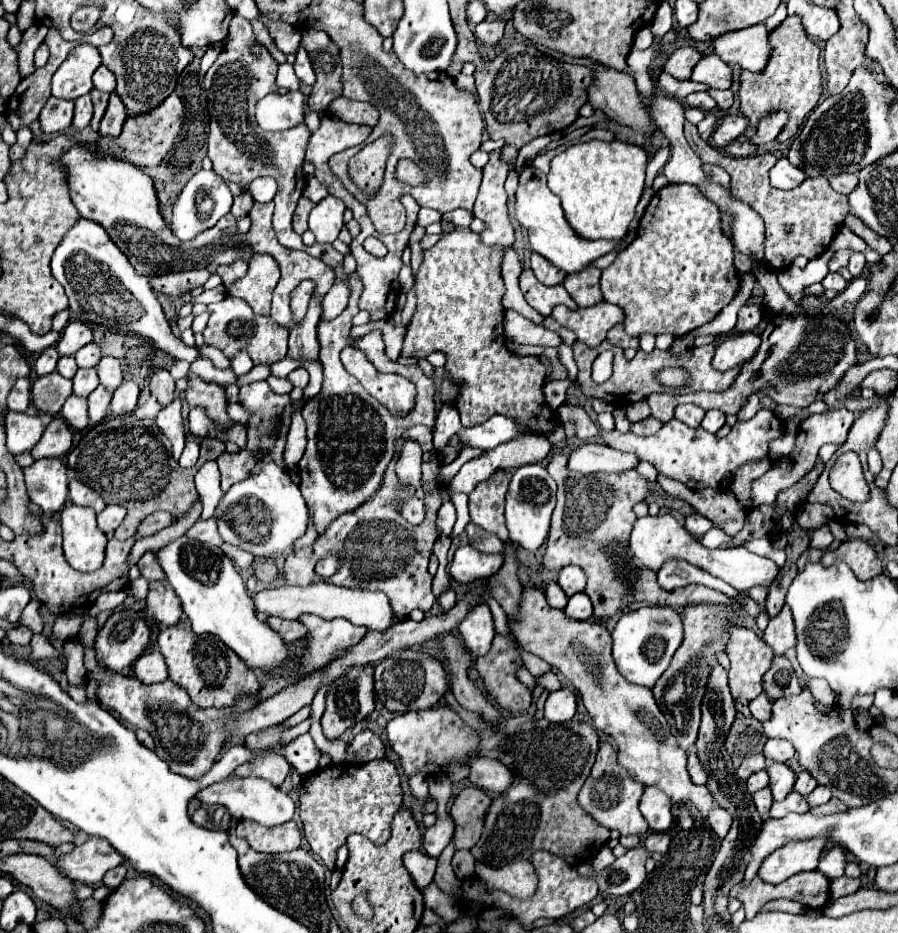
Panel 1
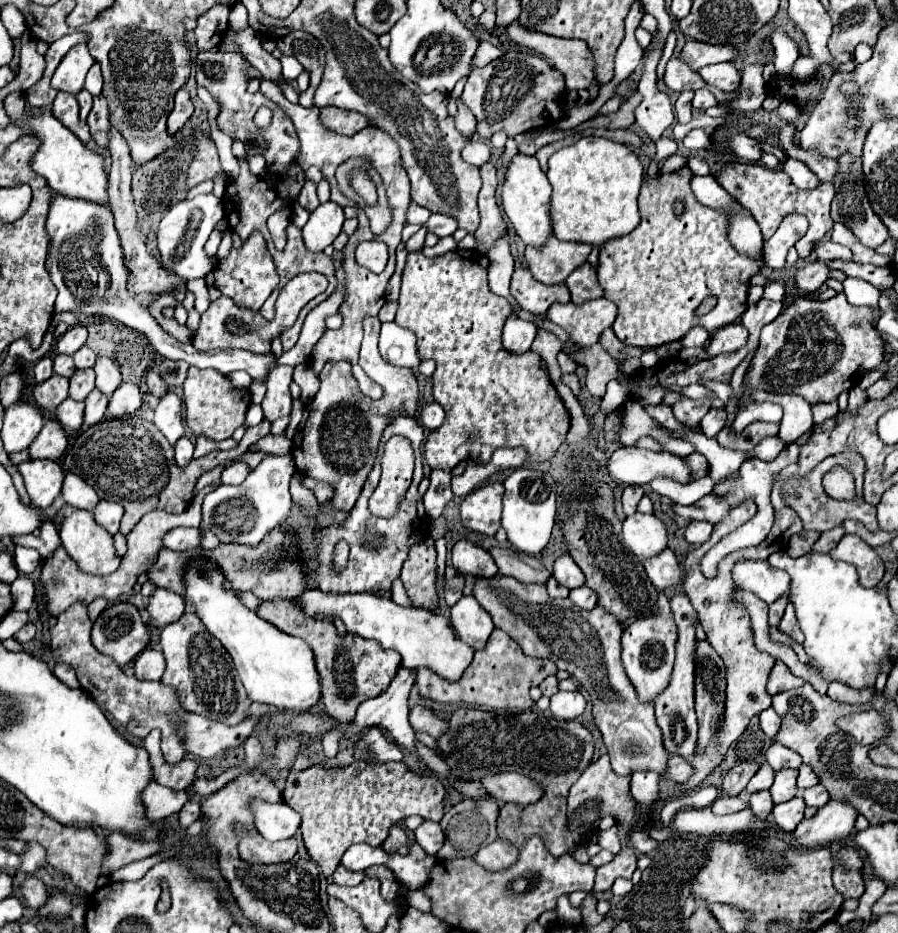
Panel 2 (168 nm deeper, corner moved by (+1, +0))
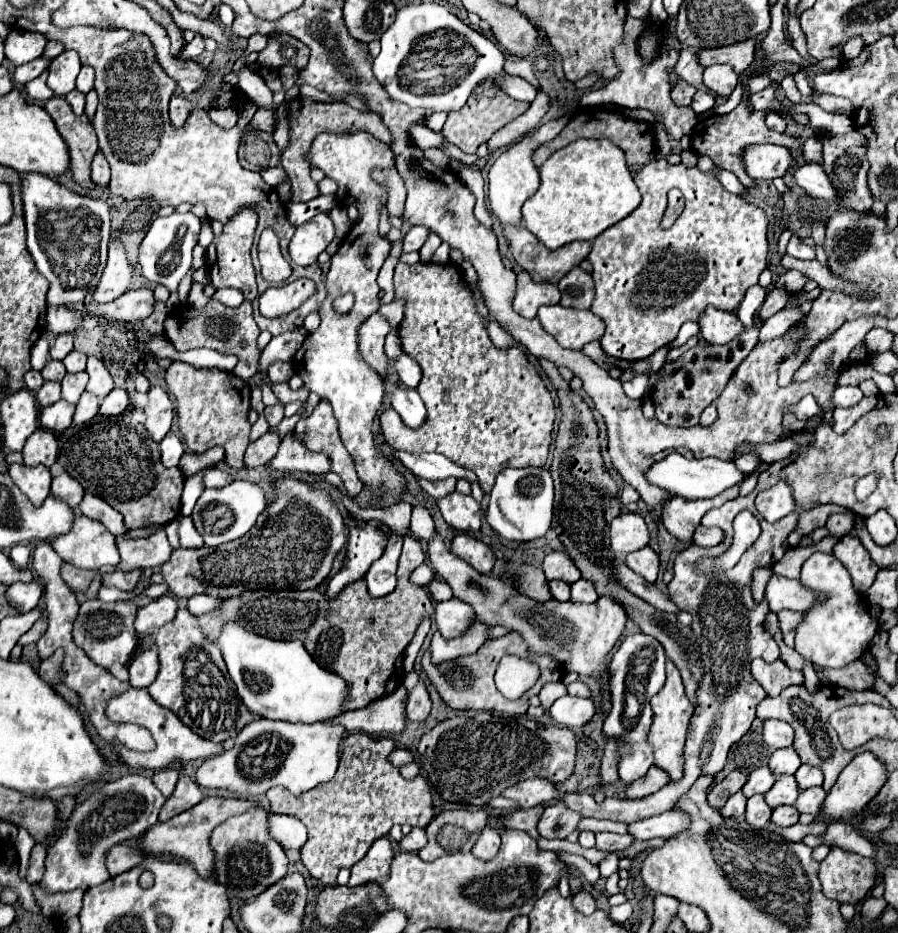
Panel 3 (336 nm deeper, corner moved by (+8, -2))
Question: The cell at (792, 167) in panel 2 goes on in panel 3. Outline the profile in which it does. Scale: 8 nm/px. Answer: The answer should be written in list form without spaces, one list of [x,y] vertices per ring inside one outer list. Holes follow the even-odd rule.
[[[803,164],[803,166],[795,168],[793,178],[795,178],[795,184],[799,188],[803,188],[809,196],[823,198],[827,202],[837,202],[835,190],[833,190],[831,182],[827,180],[827,174],[823,172],[821,164]]]

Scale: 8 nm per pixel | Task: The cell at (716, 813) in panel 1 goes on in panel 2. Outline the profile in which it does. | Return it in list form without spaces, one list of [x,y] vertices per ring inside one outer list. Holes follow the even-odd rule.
[[[720,796],[720,798],[716,798],[716,802],[712,804],[712,812],[718,814],[718,816],[726,816],[726,814],[734,814],[734,812],[742,810],[746,804],[748,804],[748,800],[746,800],[744,796],[736,796],[736,798]]]

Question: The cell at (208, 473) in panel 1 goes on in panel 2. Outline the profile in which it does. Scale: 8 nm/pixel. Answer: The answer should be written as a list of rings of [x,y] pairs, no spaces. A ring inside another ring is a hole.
[[[206,486],[204,490],[198,492],[198,496],[192,500],[192,504],[182,512],[182,514],[168,514],[168,512],[162,512],[162,510],[154,510],[150,514],[146,514],[136,526],[134,530],[128,534],[128,552],[126,556],[122,558],[120,562],[120,568],[108,576],[92,576],[92,574],[86,574],[78,568],[78,564],[66,554],[64,548],[58,548],[54,552],[54,556],[50,560],[44,560],[44,566],[42,566],[42,576],[40,576],[40,582],[44,586],[44,596],[46,596],[46,608],[50,614],[60,614],[62,610],[66,610],[70,604],[74,604],[76,600],[82,600],[86,604],[90,604],[94,598],[98,596],[104,596],[106,600],[110,602],[116,602],[120,594],[126,594],[132,590],[132,586],[136,584],[138,576],[148,572],[148,568],[154,564],[154,558],[158,558],[158,550],[162,548],[162,536],[172,530],[172,528],[190,528],[190,526],[200,526],[200,520],[202,520],[202,512],[200,512],[200,506],[202,506],[202,498],[212,492],[214,486]]]

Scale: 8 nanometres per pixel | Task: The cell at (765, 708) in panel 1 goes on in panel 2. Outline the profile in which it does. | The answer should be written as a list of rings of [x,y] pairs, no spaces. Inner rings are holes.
[[[768,708],[760,714],[760,728],[768,738],[776,740],[776,734],[780,730],[780,716],[774,712],[774,708]]]

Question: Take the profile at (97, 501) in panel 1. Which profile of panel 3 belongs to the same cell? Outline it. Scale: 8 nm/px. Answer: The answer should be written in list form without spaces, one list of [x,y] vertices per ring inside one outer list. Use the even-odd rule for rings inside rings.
[[[61,472],[59,476],[53,478],[51,496],[57,498],[57,500],[67,502],[69,508],[77,510],[77,506],[79,506],[81,500],[83,500],[83,494],[85,494],[85,492],[83,492],[83,486],[81,486],[75,478],[67,476],[67,472]]]

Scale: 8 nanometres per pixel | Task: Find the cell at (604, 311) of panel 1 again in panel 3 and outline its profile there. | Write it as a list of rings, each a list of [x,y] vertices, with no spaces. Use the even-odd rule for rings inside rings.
[[[561,304],[541,306],[537,318],[563,348],[571,350],[581,350],[587,342],[599,340],[605,332],[603,320],[591,310],[565,308]]]

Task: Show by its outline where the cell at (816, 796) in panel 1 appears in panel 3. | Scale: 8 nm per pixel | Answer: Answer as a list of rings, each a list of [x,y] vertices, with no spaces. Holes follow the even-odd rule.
[[[821,786],[801,790],[801,792],[799,792],[799,798],[797,798],[797,802],[795,802],[795,808],[797,808],[799,812],[807,812],[807,814],[817,816],[817,814],[819,814],[819,808],[821,808],[821,804],[823,804],[823,800],[825,800],[825,796],[827,796],[827,792],[825,792]]]

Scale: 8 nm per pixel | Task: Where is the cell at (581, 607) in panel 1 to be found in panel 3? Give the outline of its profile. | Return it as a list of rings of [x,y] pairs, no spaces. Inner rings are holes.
[[[577,580],[575,584],[571,584],[571,602],[577,604],[591,604],[595,602],[599,596],[595,592],[595,588],[591,588],[591,584],[587,584],[587,580]]]

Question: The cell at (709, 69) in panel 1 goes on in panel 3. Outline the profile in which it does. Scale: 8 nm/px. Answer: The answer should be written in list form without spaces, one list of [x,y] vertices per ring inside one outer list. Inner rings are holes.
[[[717,64],[717,66],[705,68],[703,84],[719,96],[729,96],[735,90],[735,86],[739,84],[739,76],[733,72],[731,66]]]

